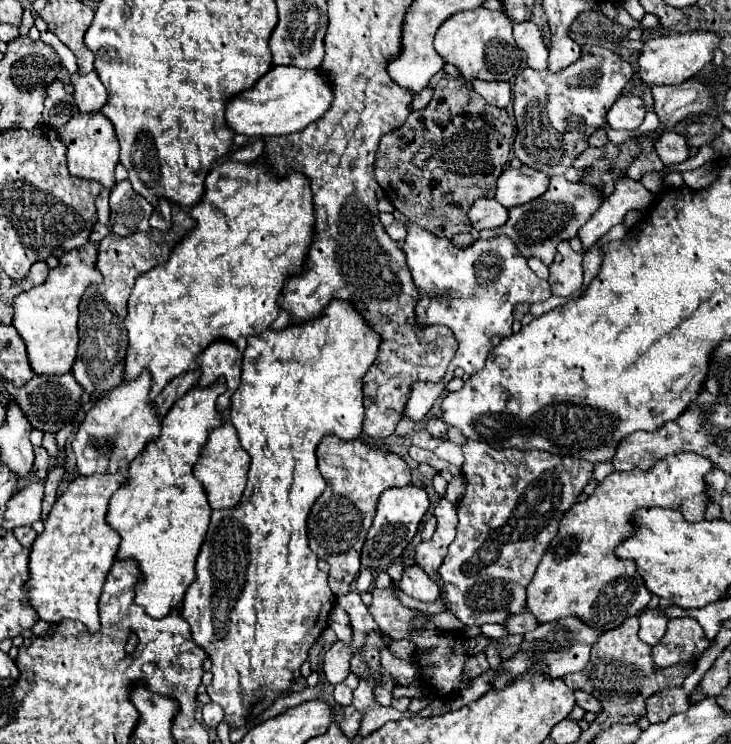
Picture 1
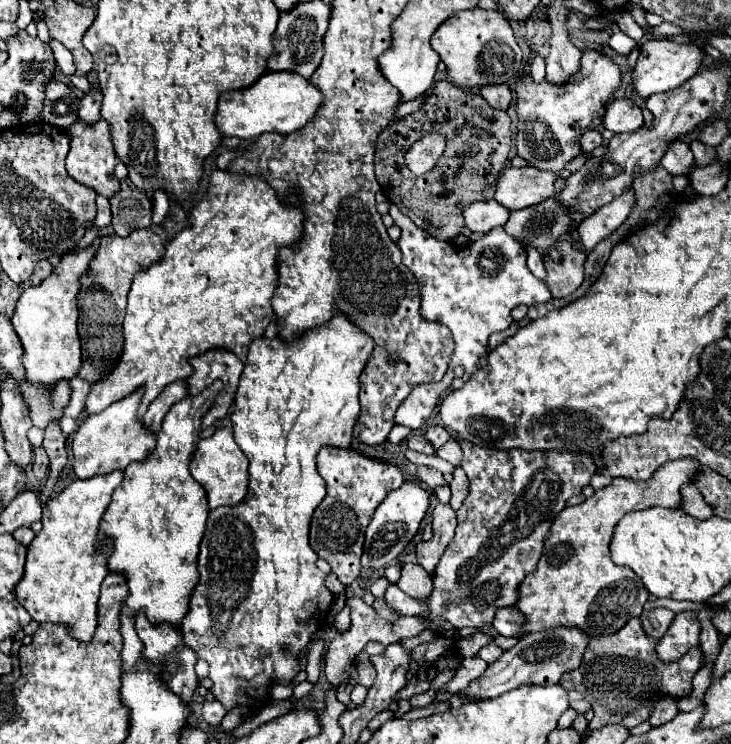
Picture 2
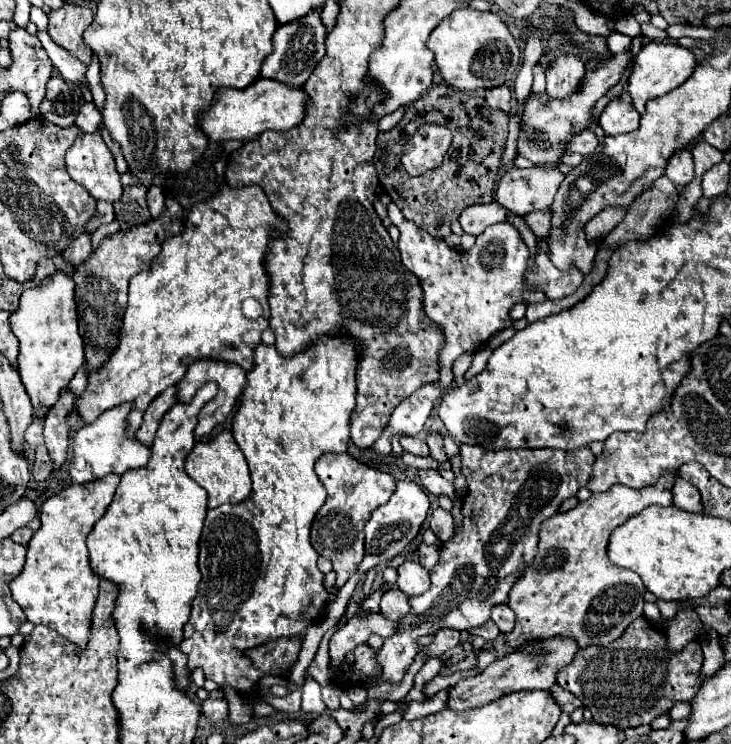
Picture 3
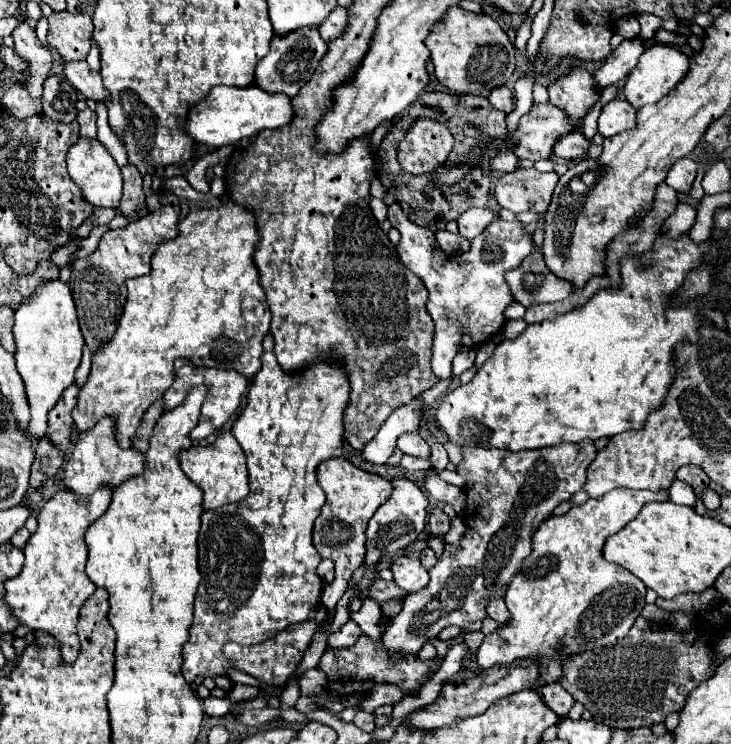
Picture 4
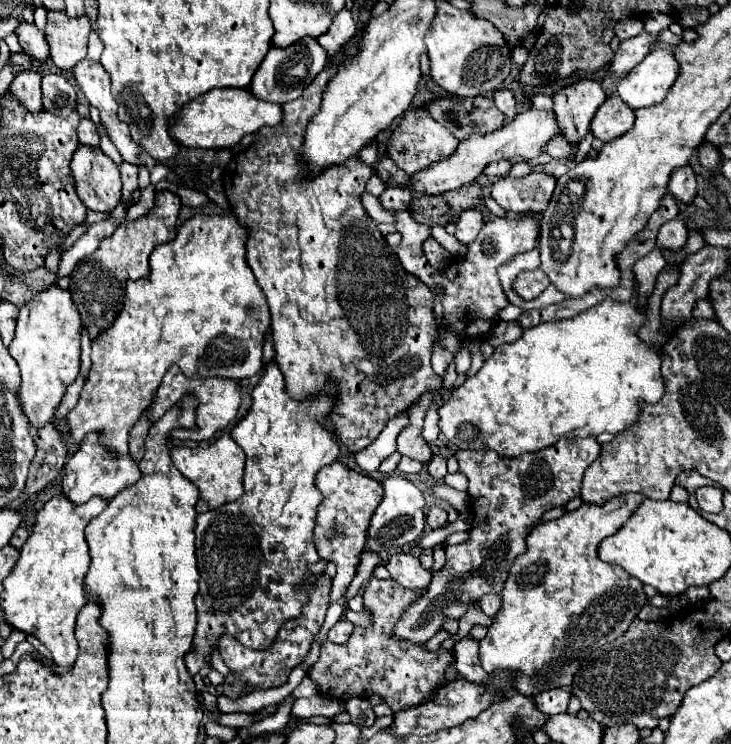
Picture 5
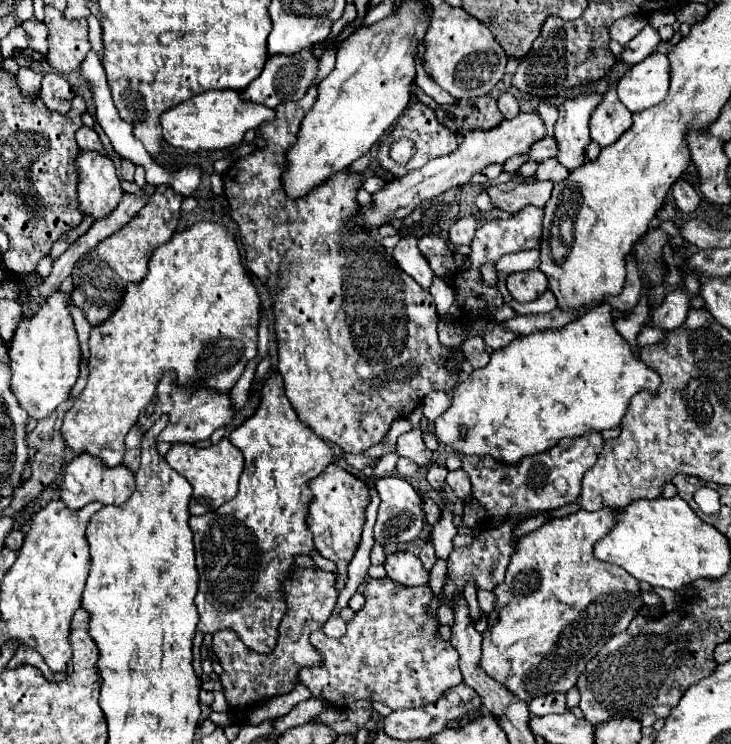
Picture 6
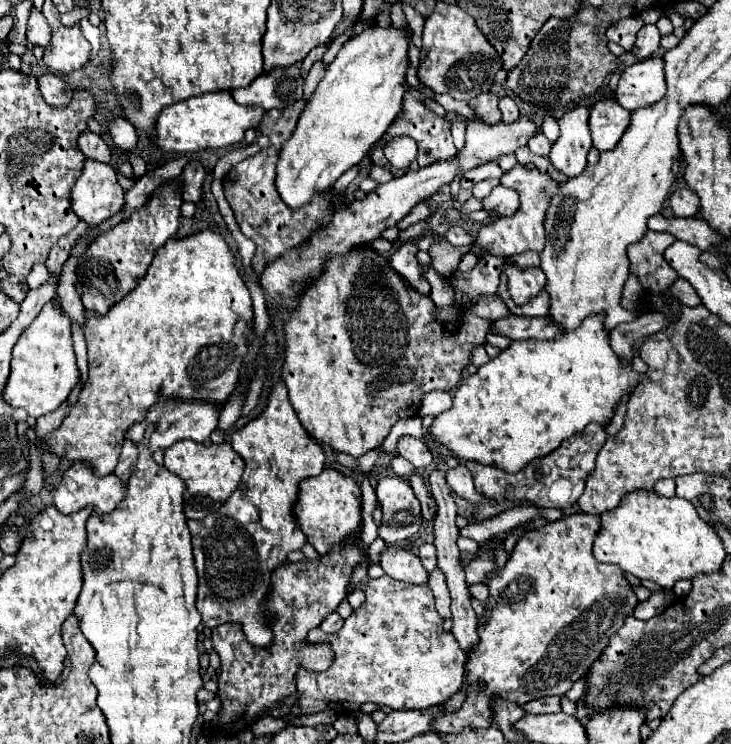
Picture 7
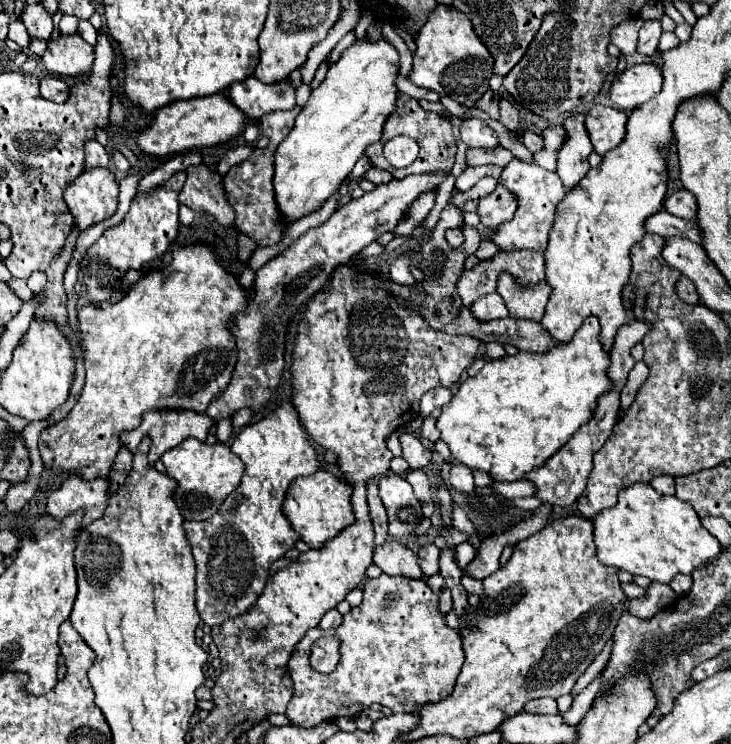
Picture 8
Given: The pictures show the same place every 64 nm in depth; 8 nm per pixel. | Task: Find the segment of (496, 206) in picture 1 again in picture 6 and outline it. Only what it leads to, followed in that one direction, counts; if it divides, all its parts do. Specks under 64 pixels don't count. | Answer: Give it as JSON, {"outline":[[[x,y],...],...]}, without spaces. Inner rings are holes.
{"outline":[[[472,216],[462,218],[462,220],[458,220],[458,222],[454,222],[454,224],[450,226],[450,230],[448,230],[448,238],[450,238],[450,242],[456,244],[456,246],[470,244],[470,242],[474,240],[474,232],[476,232],[476,228],[478,228],[478,222],[476,222]]]}

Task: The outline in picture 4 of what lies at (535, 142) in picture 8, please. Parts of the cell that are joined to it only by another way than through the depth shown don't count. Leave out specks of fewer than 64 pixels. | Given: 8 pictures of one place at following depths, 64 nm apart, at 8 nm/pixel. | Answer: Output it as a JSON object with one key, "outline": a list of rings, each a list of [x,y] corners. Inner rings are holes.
{"outline":[[[570,132],[554,144],[552,152],[554,152],[554,156],[560,156],[560,158],[582,158],[586,154],[588,146],[590,146],[590,142],[584,138],[582,132],[578,132],[578,134]]]}

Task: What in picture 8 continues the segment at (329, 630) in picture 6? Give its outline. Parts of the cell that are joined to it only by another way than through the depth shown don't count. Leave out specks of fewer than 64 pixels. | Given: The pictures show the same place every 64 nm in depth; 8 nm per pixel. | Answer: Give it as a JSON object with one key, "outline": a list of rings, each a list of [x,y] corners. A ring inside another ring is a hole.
{"outline":[[[334,608],[332,612],[328,612],[328,614],[324,614],[324,618],[320,620],[320,628],[322,630],[330,630],[330,628],[338,628],[342,624],[342,614]]]}

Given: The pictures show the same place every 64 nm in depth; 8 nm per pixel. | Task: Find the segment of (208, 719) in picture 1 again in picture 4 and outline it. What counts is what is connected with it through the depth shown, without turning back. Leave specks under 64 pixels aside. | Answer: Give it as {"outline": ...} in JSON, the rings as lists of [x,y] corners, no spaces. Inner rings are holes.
{"outline":[[[208,696],[204,700],[204,710],[208,716],[212,718],[220,718],[230,710],[230,700],[228,698],[216,698],[216,696]]]}

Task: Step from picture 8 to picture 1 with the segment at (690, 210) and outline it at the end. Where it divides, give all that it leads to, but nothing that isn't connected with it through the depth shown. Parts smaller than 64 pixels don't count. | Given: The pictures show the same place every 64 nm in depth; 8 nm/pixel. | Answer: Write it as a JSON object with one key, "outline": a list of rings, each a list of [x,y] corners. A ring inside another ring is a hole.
{"outline":[[[664,132],[664,136],[656,144],[656,152],[658,152],[660,160],[664,162],[664,166],[680,164],[680,162],[688,160],[688,156],[690,156],[686,140],[682,136],[678,136],[676,132]]]}

